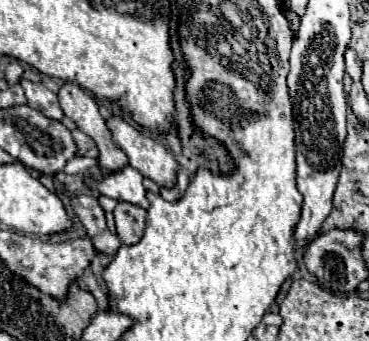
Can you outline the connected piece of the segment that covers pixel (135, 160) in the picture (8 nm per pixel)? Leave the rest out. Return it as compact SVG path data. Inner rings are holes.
M113 115L111 121L107 121L107 127L111 131L111 137L113 137L113 143L125 151L127 159L129 159L129 165L135 167L139 173L143 173L143 177L149 177L153 179L159 187L173 187L175 185L175 179L177 179L177 163L173 159L173 155L161 145L157 143L155 139L147 137L137 125L125 121L123 117L119 115Z

